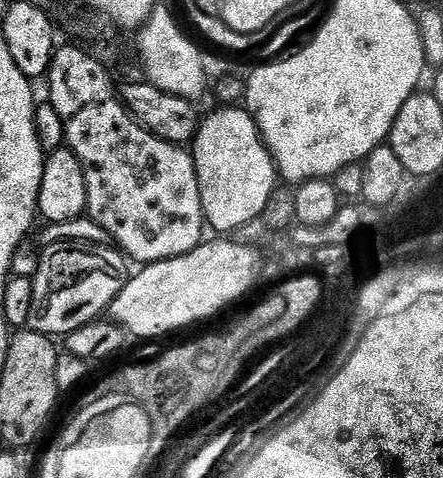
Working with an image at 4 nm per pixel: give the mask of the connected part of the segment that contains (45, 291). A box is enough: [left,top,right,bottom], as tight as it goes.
[27,248,130,336]

